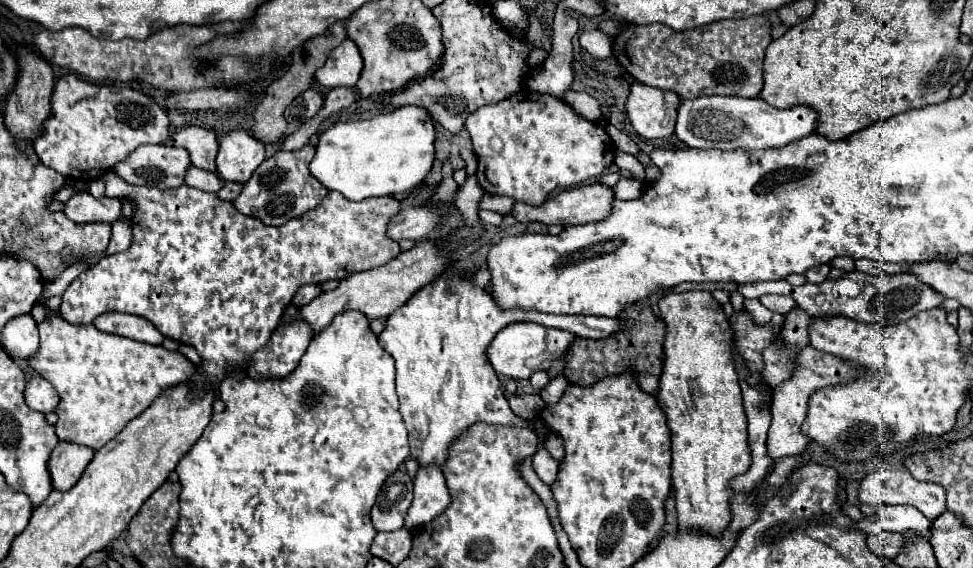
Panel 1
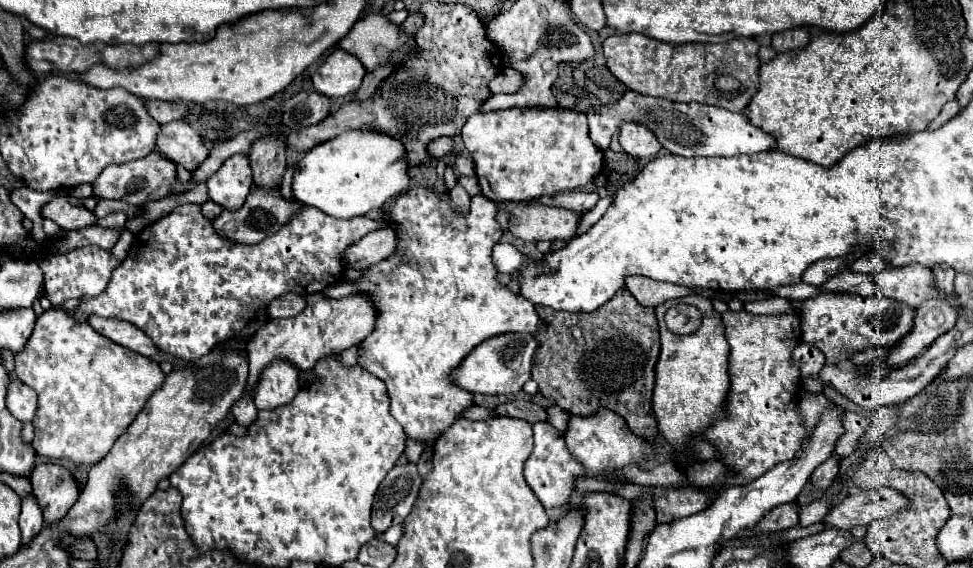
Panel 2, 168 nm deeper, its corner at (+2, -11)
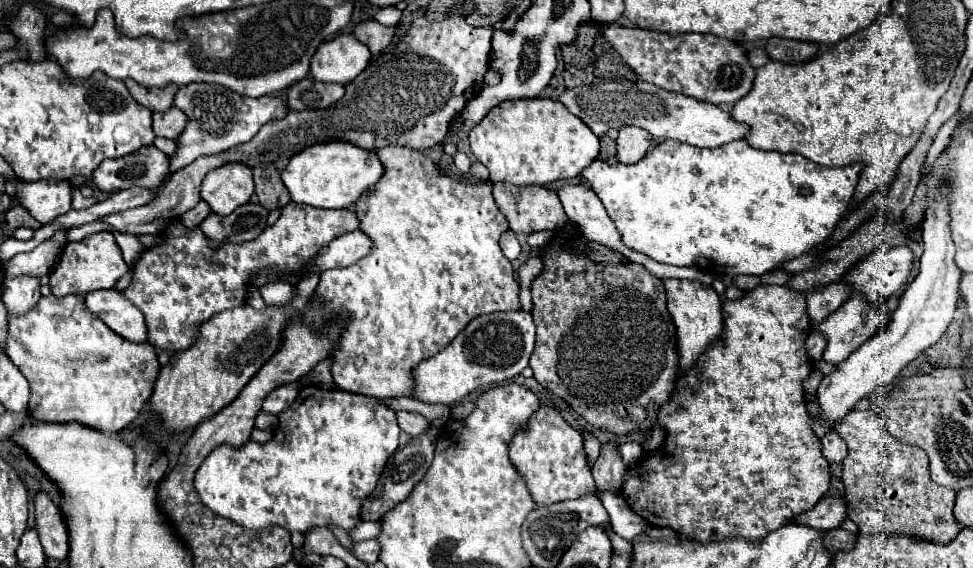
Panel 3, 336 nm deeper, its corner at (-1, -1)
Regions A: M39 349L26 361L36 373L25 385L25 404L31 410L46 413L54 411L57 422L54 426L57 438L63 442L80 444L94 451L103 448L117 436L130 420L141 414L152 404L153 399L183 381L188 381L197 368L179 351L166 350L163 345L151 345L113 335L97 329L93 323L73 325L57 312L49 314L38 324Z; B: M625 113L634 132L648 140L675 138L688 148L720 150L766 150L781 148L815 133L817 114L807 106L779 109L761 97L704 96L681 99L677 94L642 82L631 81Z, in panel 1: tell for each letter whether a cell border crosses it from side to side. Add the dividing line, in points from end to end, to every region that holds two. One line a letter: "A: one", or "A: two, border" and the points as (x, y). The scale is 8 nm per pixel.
A: two, border (35, 374), (40, 374), (44, 377), (55, 390), (58, 401), (54, 410)
B: two, border (681, 99), (676, 108), (673, 137)

